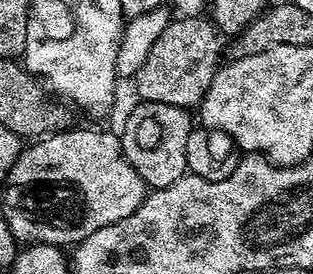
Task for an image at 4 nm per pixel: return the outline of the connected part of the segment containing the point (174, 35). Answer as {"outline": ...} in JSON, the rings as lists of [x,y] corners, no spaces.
{"outline":[[[174,17],[163,28],[159,40],[151,44],[151,52],[147,52],[147,60],[143,60],[143,68],[135,76],[136,97],[142,102],[175,104],[184,110],[200,107],[223,58],[221,41],[222,35],[208,17]]]}

